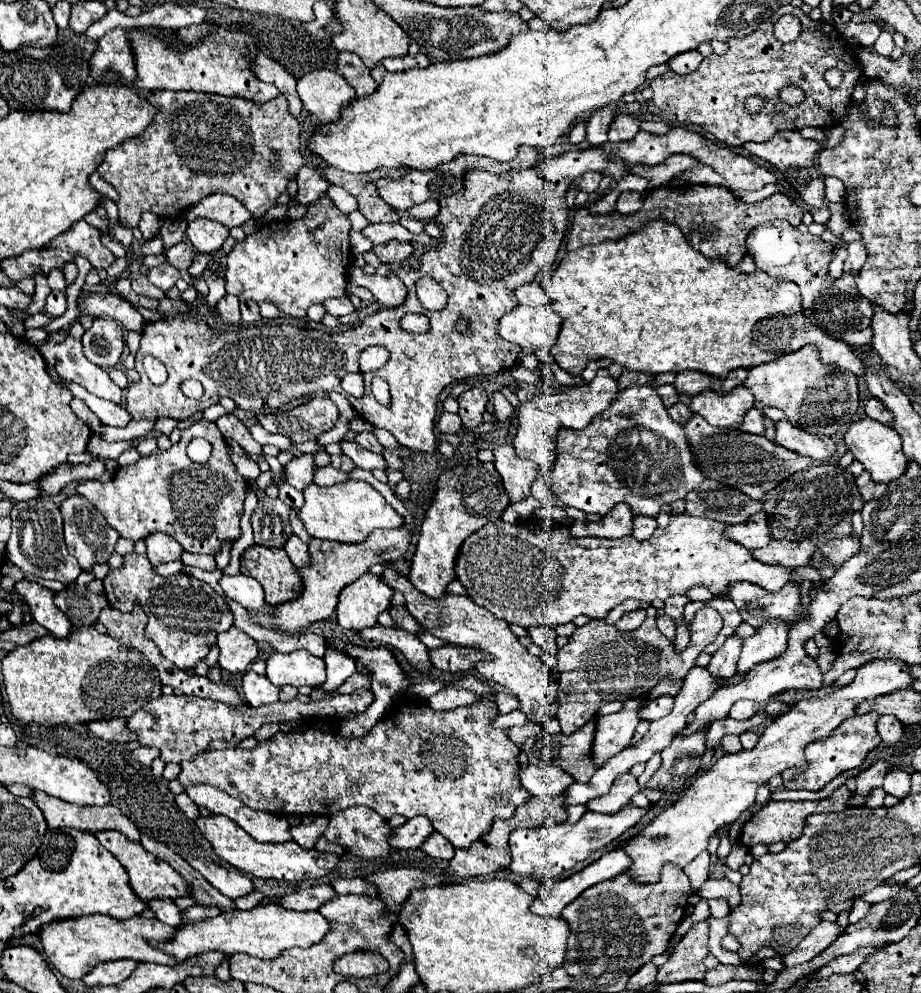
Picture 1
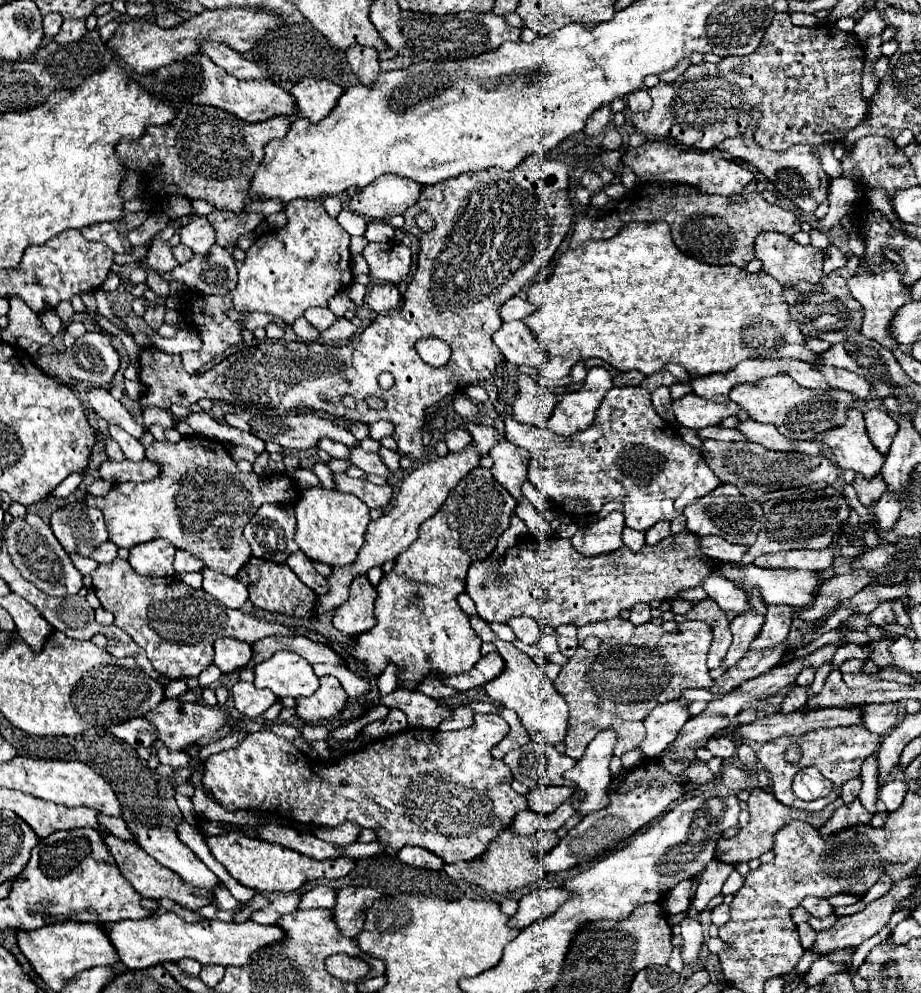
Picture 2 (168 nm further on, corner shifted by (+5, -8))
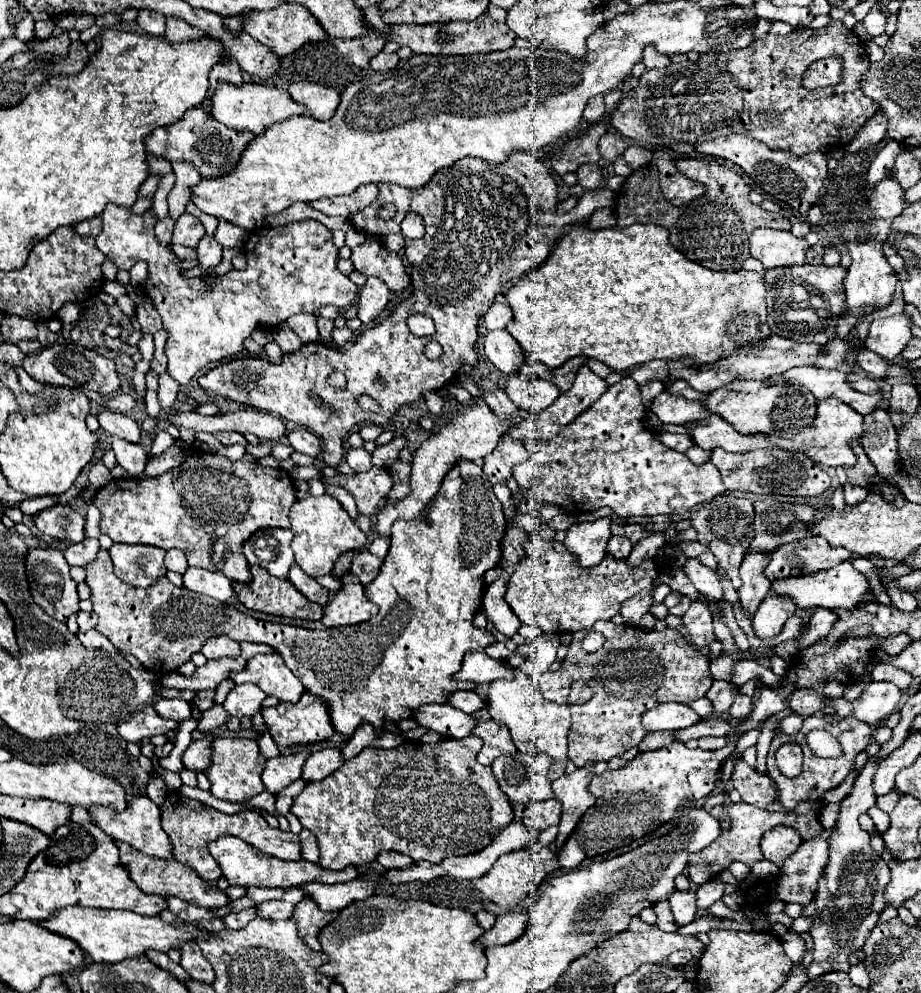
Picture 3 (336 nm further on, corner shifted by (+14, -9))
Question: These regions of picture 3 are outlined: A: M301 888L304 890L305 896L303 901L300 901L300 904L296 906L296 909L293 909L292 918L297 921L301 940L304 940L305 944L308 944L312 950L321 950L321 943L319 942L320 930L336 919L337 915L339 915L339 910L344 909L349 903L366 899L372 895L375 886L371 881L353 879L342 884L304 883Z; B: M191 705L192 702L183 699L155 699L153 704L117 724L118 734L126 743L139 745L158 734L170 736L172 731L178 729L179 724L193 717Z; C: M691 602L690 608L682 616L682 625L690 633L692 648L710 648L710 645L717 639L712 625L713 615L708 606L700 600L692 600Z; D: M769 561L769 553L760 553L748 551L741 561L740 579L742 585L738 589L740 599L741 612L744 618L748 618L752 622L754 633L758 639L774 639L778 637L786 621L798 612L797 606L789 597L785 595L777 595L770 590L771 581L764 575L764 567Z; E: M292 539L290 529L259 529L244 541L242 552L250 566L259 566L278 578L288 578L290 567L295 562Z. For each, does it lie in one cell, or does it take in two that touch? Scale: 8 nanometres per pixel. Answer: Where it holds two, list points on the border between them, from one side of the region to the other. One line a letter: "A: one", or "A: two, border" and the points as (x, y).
A: two, border (305, 895), (309, 894), (323, 910), (338, 910)
B: two, border (152, 704), (151, 706), (160, 716), (179, 723)
C: one
D: two, border (770, 592), (761, 600), (753, 617), (750, 619)
E: one

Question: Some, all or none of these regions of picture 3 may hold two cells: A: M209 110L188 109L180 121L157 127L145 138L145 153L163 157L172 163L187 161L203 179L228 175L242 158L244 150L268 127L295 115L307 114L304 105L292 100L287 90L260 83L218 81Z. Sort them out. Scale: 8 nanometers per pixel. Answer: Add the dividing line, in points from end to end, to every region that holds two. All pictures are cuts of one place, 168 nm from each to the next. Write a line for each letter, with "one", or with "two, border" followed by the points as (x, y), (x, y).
A: two, border (209, 110), (216, 119), (230, 128), (248, 130), (256, 135)

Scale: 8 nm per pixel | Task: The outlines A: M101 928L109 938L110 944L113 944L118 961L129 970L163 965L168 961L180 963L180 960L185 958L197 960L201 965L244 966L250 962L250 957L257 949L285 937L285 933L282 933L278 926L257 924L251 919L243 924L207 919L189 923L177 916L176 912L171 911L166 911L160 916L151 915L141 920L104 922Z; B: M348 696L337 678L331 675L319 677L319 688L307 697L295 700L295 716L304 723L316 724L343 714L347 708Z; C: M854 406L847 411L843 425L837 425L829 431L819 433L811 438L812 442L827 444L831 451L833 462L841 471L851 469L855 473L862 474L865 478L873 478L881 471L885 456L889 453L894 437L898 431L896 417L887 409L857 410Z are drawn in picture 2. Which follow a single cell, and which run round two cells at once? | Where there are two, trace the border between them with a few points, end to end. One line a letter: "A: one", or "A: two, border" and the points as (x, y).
A: one
B: one
C: two, border (864, 410), (863, 421), (867, 435), (870, 442), (884, 457)

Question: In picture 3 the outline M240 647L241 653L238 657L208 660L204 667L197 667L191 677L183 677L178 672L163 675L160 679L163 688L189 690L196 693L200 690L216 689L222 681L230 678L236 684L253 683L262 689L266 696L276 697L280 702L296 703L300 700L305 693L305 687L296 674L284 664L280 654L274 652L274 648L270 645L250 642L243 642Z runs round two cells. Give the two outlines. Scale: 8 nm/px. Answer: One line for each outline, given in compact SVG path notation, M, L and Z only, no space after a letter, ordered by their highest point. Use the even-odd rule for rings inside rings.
M243 642L240 647L241 653L238 657L208 660L204 667L197 667L191 677L183 677L178 672L163 675L160 679L163 688L189 690L195 693L200 690L216 689L232 673L243 670L252 657L274 653L274 648L270 645L260 643Z
M275 652L252 657L243 670L232 673L229 678L236 684L253 683L266 696L276 697L280 702L296 703L305 693L302 681Z

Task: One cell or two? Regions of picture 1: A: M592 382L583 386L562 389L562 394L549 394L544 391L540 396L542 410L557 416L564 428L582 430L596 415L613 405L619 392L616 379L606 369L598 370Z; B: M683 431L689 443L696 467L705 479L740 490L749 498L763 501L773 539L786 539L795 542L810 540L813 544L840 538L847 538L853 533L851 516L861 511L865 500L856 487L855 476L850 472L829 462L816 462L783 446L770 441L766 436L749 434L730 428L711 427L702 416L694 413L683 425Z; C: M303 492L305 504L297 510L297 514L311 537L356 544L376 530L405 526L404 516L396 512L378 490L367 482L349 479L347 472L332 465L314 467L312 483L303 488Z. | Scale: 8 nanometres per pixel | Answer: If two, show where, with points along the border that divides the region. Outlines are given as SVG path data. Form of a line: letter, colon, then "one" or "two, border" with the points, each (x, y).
A: one
B: two, border (814, 463), (780, 481), (764, 496), (763, 501)
C: two, border (348, 479), (327, 486), (312, 483)

